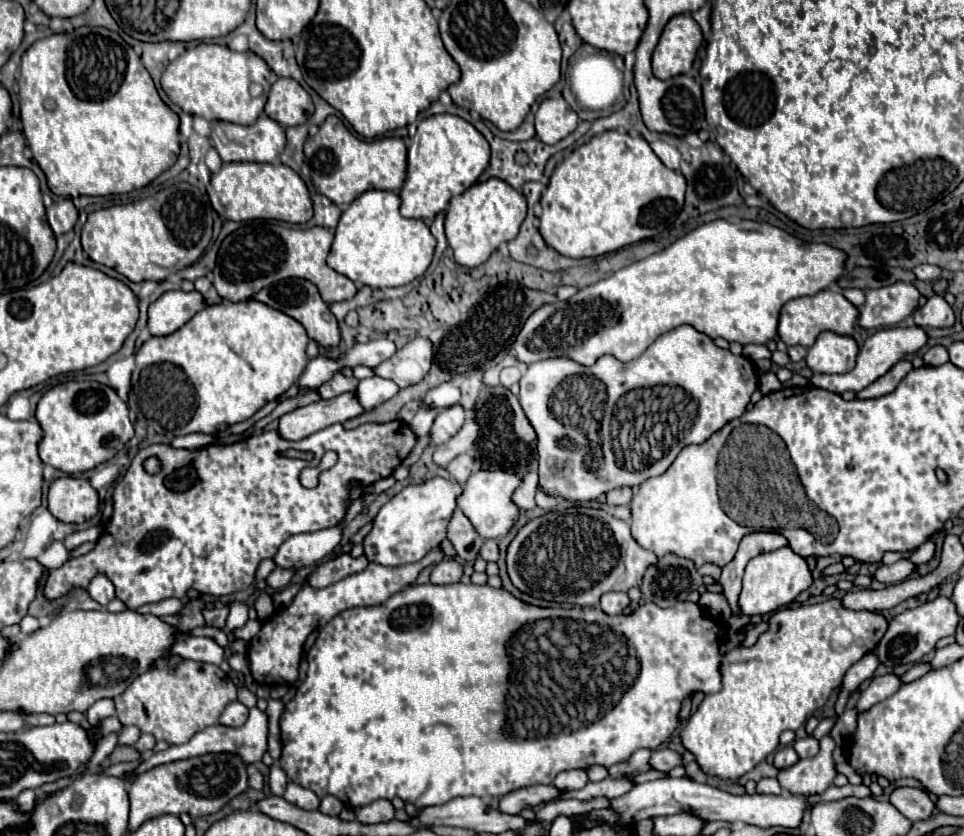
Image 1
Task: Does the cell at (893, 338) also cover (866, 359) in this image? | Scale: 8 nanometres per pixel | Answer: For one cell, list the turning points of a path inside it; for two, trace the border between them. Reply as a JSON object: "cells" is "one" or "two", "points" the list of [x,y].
{"cells":"one","points":[[879,357]]}

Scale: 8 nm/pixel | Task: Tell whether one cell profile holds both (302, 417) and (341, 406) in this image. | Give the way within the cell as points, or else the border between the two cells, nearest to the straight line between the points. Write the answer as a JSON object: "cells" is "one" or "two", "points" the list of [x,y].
{"cells":"one","points":[[324,422]]}

